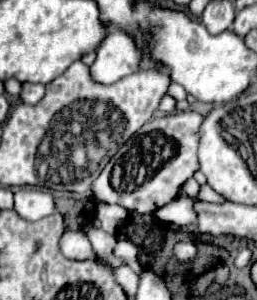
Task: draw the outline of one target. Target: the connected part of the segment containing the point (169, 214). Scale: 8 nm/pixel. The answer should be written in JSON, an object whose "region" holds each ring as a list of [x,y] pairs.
{"region":[[[181,195],[179,199],[175,199],[175,203],[167,203],[167,207],[161,207],[155,215],[161,219],[161,221],[167,221],[167,223],[175,223],[175,225],[191,225],[193,221],[197,221],[197,213],[193,209],[193,205],[197,203],[199,199],[195,197],[187,197],[187,195]]]}

